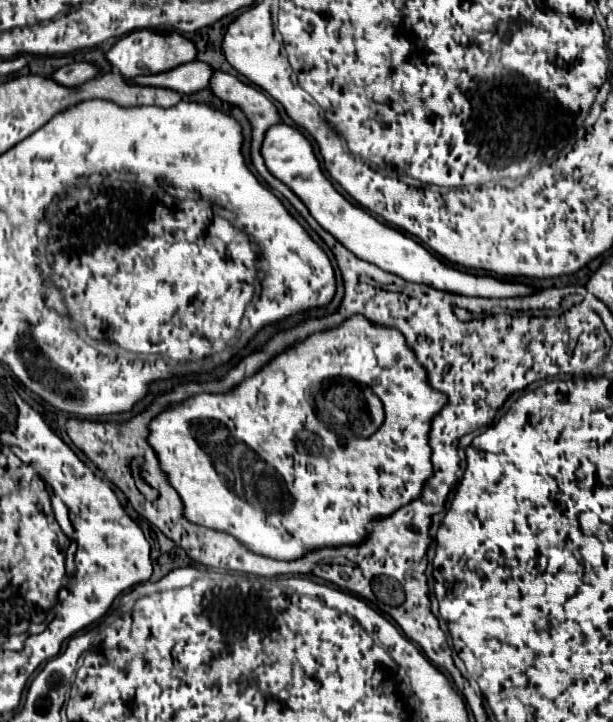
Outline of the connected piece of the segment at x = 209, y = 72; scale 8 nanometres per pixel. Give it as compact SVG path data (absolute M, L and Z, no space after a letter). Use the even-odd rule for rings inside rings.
M193 60L189 64L181 64L169 72L161 72L161 74L153 74L153 76L137 76L129 82L133 84L141 84L141 86L159 86L159 88L171 88L179 94L195 94L201 92L205 88L209 88L211 84L211 76L215 74L215 70L201 62L201 60Z

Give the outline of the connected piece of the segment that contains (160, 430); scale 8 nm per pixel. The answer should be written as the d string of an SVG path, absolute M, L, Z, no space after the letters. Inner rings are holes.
M353 316L347 322L343 322L339 328L327 330L327 332L321 332L321 334L313 334L305 342L301 342L301 344L293 346L291 350L287 350L285 354L273 358L255 376L243 380L231 394L199 394L199 396L193 396L193 398L189 398L181 404L175 404L173 408L165 410L149 426L149 430L151 430L149 444L157 452L161 468L169 474L171 486L179 492L179 496L185 504L187 520L191 520L193 524L199 524L199 526L209 526L209 528L215 528L215 530L229 532L231 536L235 536L239 542L243 542L245 546L249 546L257 554L271 556L271 558L281 558L281 560L295 560L295 558L301 558L305 552L309 552L313 548L359 544L367 536L367 524L369 524L371 518L389 516L397 508L415 500L421 494L421 488L423 488L425 480L433 472L431 470L431 460L429 460L431 448L427 444L429 424L431 424L431 418L439 412L439 408L445 406L445 402L447 402L445 396L441 396L439 392L429 388L425 370L417 362L411 348L405 346L405 338L403 338L401 332L397 332L393 328L375 326L363 316ZM359 384L369 386L385 406L383 424L373 434L369 434L365 438L359 436L357 406L349 406L349 398L347 398L347 394L357 394L359 392Z

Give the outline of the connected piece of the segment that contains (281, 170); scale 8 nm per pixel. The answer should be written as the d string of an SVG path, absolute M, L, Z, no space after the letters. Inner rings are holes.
M277 124L265 134L265 142L261 148L261 154L265 158L265 164L269 172L285 182L301 200L307 204L311 216L327 230L331 232L345 248L351 248L355 256L361 260L367 260L369 264L375 264L377 268L383 268L385 272L391 272L395 276L401 276L407 282L413 284L427 284L441 292L461 294L461 296L475 296L475 298L525 298L533 296L537 288L519 284L519 282L507 282L501 278L495 278L491 274L469 274L465 270L447 266L441 262L435 254L431 254L425 246L415 242L413 238L401 234L399 230L375 220L369 212L363 208L351 204L345 200L331 184L329 178L325 178L319 160L313 154L311 142L299 132L297 128L291 128L287 124Z

